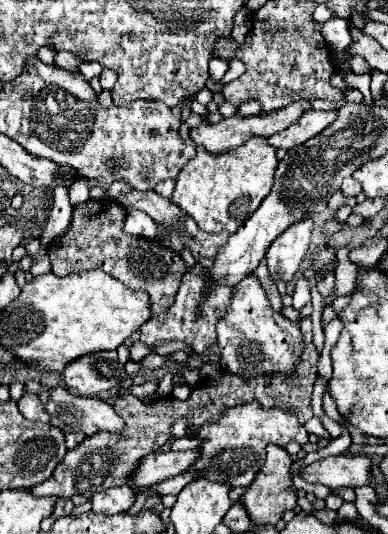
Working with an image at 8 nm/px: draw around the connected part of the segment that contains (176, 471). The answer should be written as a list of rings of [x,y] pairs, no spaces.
[[[156,451],[140,459],[136,471],[128,477],[128,485],[150,487],[154,483],[162,483],[170,477],[184,473],[192,461],[196,461],[196,451],[184,451],[184,453]]]

